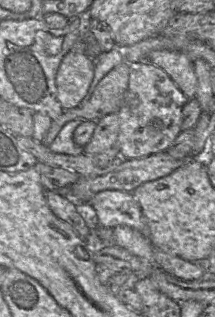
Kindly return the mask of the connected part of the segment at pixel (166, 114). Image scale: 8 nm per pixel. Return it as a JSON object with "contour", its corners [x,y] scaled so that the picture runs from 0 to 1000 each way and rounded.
{"contour":[[[693,196],[609,199],[595,274],[544,350],[558,495],[637,502],[772,476],[847,413],[847,347],[874,319],[749,215]]]}

